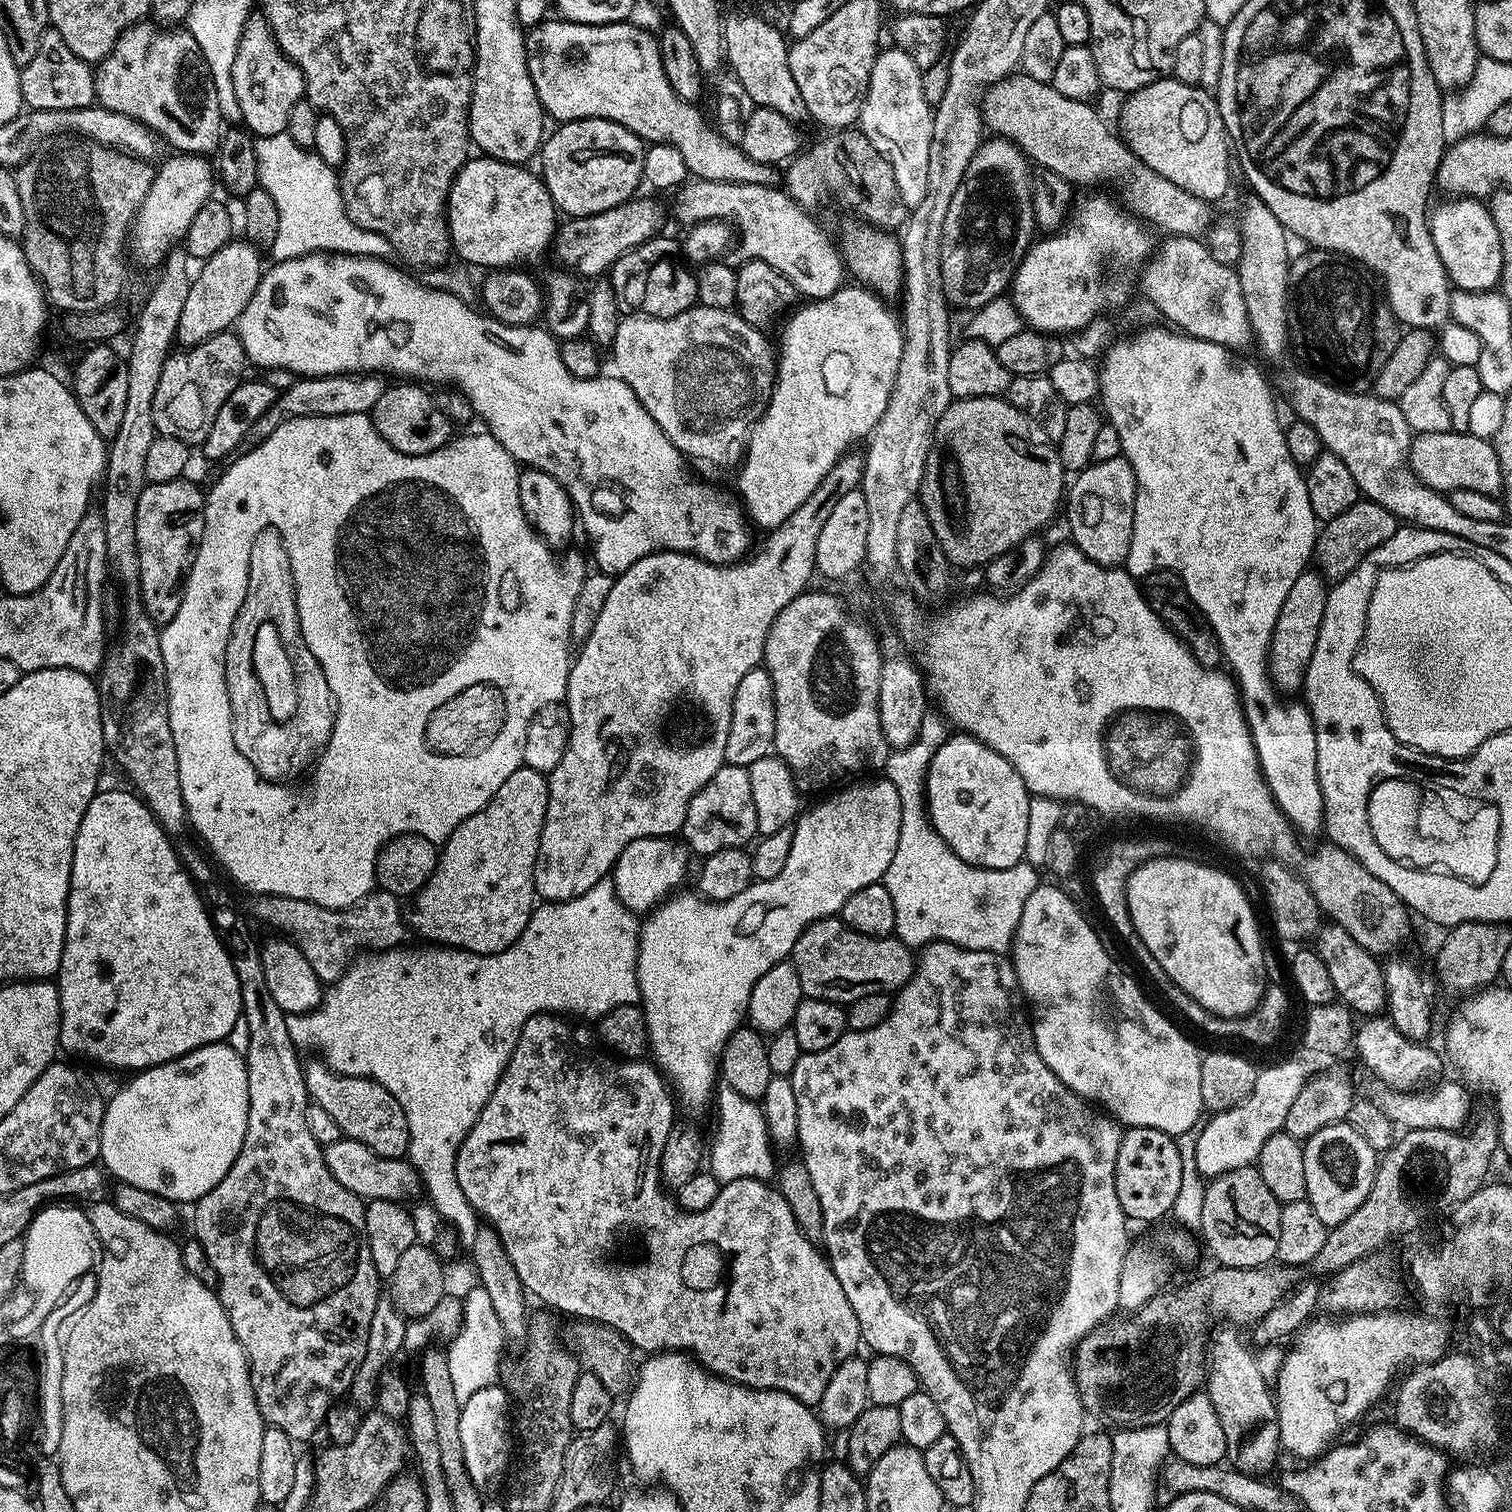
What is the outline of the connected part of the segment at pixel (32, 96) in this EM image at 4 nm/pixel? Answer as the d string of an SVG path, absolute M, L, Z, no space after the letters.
M51 26L42 34L38 54L34 54L34 58L30 58L30 62L20 68L20 89L25 105L34 112L78 110L91 108L97 103L93 65L78 58L78 54L74 54L74 50L62 42L62 34L58 34L58 30Z

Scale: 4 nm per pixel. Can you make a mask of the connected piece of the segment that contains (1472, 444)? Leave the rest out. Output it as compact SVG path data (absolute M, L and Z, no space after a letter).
M1468 431L1419 433L1408 451L1408 466L1422 483L1445 494L1454 490L1478 490L1478 494L1499 497L1504 487L1495 443L1491 439L1474 437Z

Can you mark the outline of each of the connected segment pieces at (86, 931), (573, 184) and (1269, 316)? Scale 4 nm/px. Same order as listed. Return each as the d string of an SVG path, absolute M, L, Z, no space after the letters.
M112 788L109 792L97 791L86 814L82 814L82 826L78 826L74 862L70 874L68 891L68 913L66 914L66 938L62 950L62 962L58 973L60 989L60 1048L73 1052L76 1056L85 1056L88 1060L97 1060L100 1064L109 1064L112 1068L132 1068L143 1070L153 1068L190 1054L207 1044L218 1044L229 1039L228 1035L242 1020L242 990L238 990L238 974L234 974L234 962L225 950L216 928L208 917L204 898L196 887L192 876L184 869L180 856L176 853L174 841L162 830L162 826L135 791L119 792Z
M569 120L558 128L543 141L538 172L550 198L565 217L593 216L637 195L636 187L641 187L644 178L643 140L608 120Z
M1248 194L1245 198L1238 227L1243 244L1238 275L1242 286L1242 298L1246 302L1246 314L1252 330L1252 340L1260 347L1266 359L1276 360L1290 348L1288 339L1288 266L1290 263L1288 240L1290 241L1290 236L1278 222L1278 218L1274 218L1270 206L1266 206L1266 202L1262 202L1255 194Z

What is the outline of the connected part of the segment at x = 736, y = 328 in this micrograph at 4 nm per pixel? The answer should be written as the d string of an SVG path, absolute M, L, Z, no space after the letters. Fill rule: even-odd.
M693 306L687 308L682 314L666 317L624 314L619 317L617 333L614 335L610 353L612 353L613 362L616 363L615 375L625 380L630 386L630 390L634 390L638 402L642 402L642 406L650 414L650 418L654 418L654 422L658 422L658 426L662 426L666 438L670 438L670 442L674 442L678 451L683 452L685 457L691 459L693 456L696 460L705 460L706 463L717 464L720 468L733 467L732 469L735 469L743 461L748 447L749 431L752 425L756 423L756 419L764 413L768 399L772 396L772 385L776 382L776 356L774 355L773 345L772 348L768 345L768 340L763 336L764 334L761 329L754 327L753 324L747 324L735 311L726 308Z

